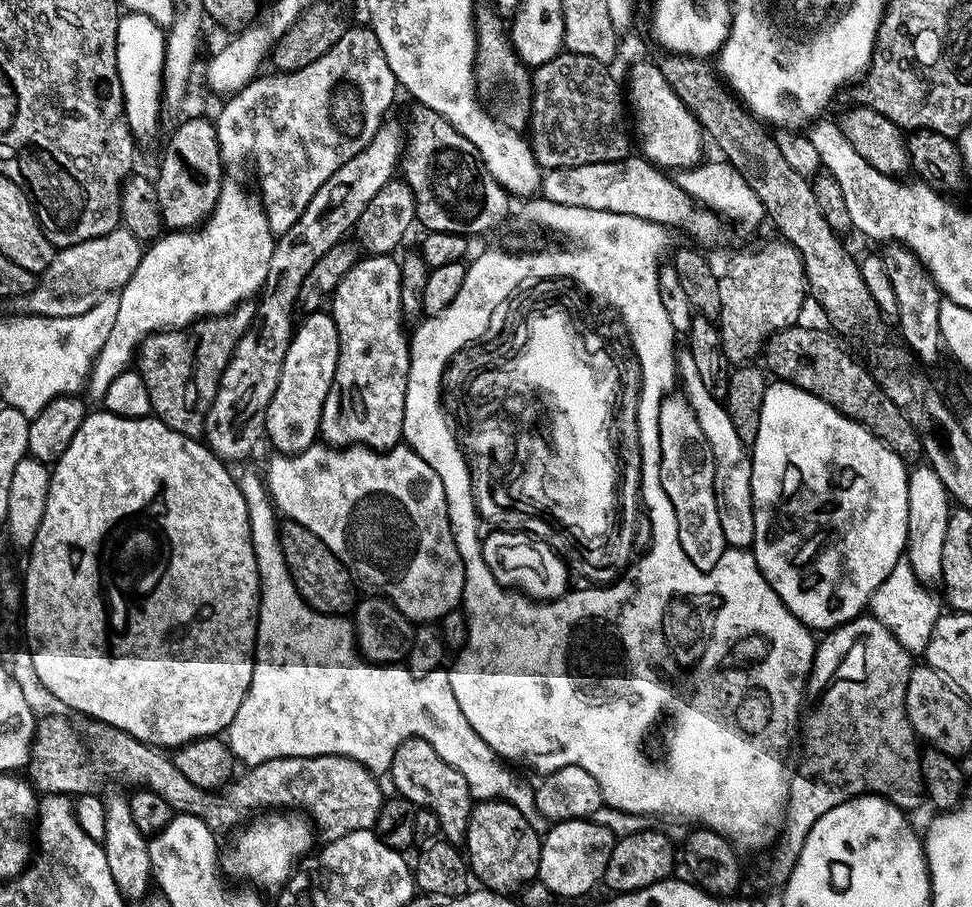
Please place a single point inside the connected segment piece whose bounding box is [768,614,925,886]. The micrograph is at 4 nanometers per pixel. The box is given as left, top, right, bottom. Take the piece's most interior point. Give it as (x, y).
(858, 741)

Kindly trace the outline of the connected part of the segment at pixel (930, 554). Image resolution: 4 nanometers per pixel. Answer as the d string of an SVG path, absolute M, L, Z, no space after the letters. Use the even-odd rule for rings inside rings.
M927 466L913 467L908 474L908 547L906 562L914 570L920 583L936 586L941 583L942 542L946 542L946 526L950 511L950 497L938 474Z

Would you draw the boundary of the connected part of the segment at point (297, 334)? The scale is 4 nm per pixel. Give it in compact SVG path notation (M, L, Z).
M327 311L309 312L303 319L292 333L292 341L282 362L282 374L264 419L267 443L272 443L282 456L293 456L317 443L322 406L332 385L340 353L338 330Z

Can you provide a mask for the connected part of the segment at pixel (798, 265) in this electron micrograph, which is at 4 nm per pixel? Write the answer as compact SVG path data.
M783 238L773 244L740 252L719 273L718 302L720 314L718 327L722 350L729 365L739 366L755 361L763 353L764 343L781 328L791 328L797 323L804 308L804 263L794 246Z

